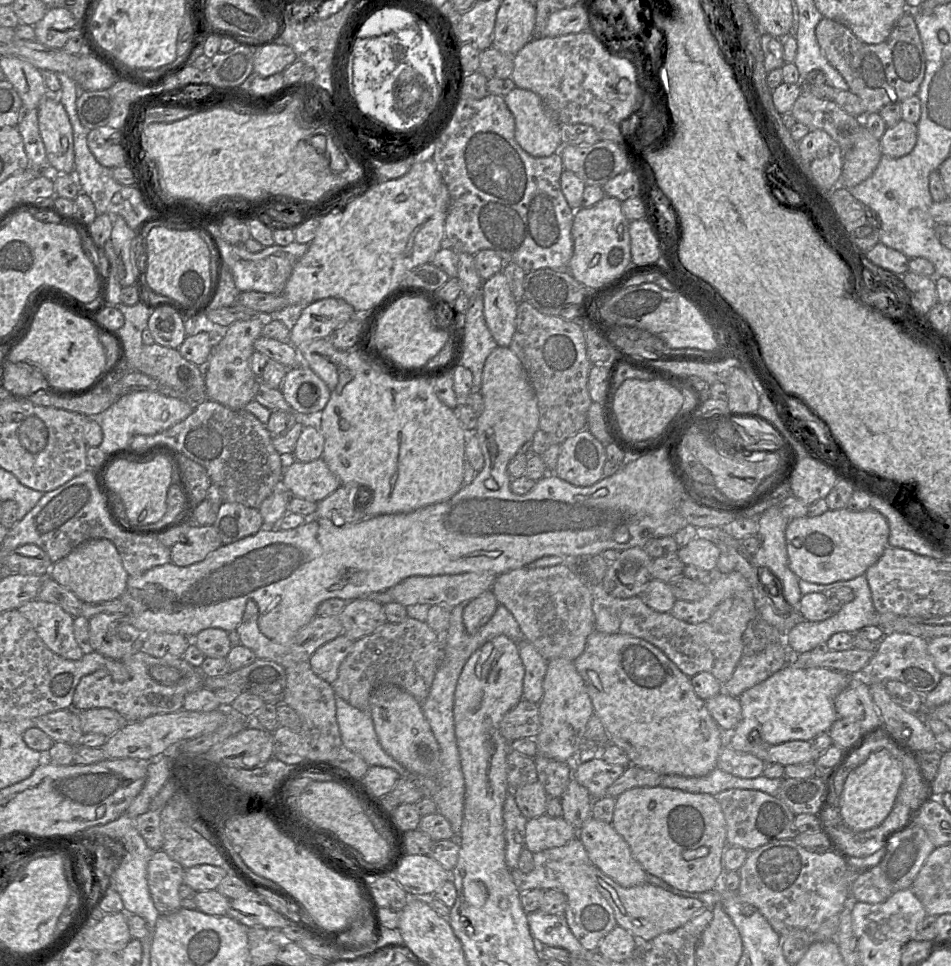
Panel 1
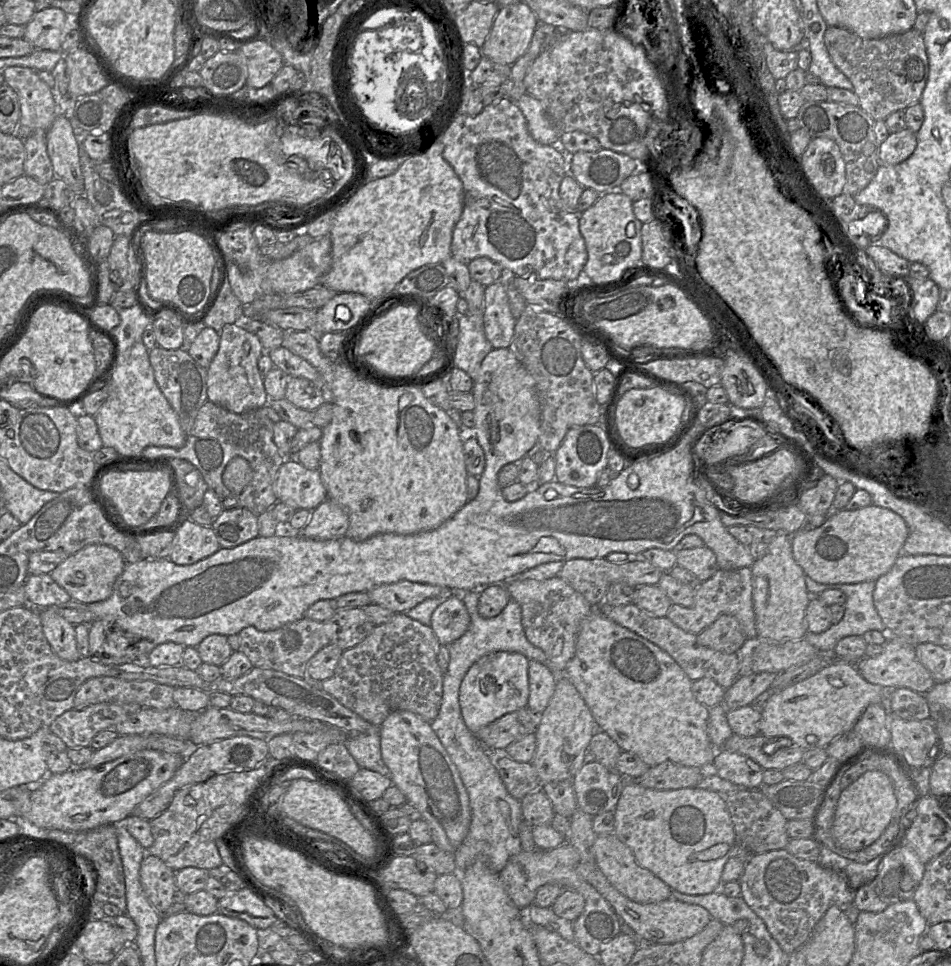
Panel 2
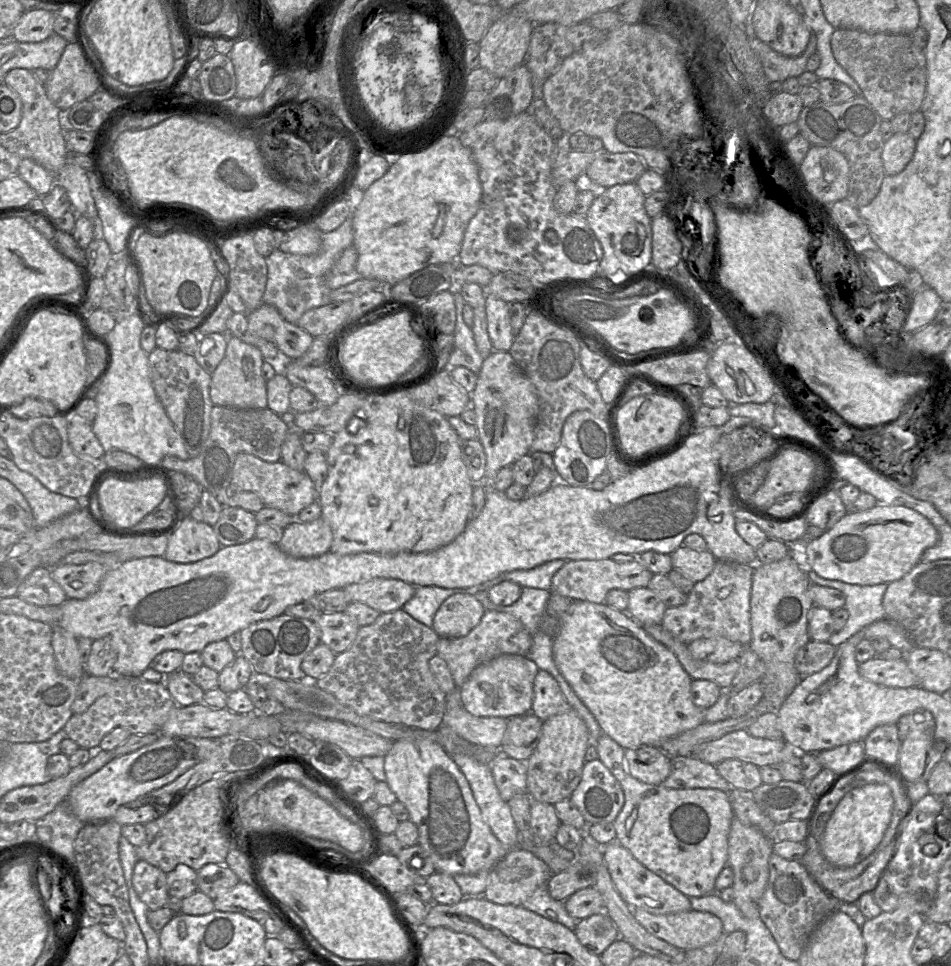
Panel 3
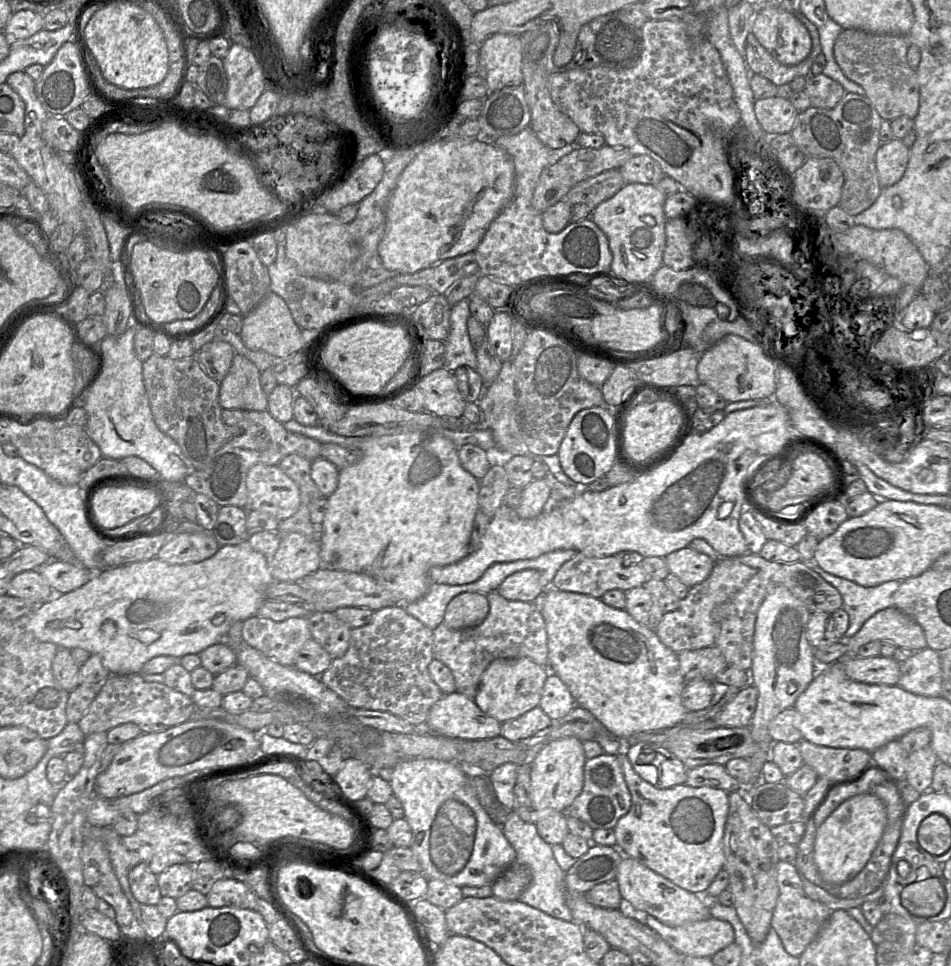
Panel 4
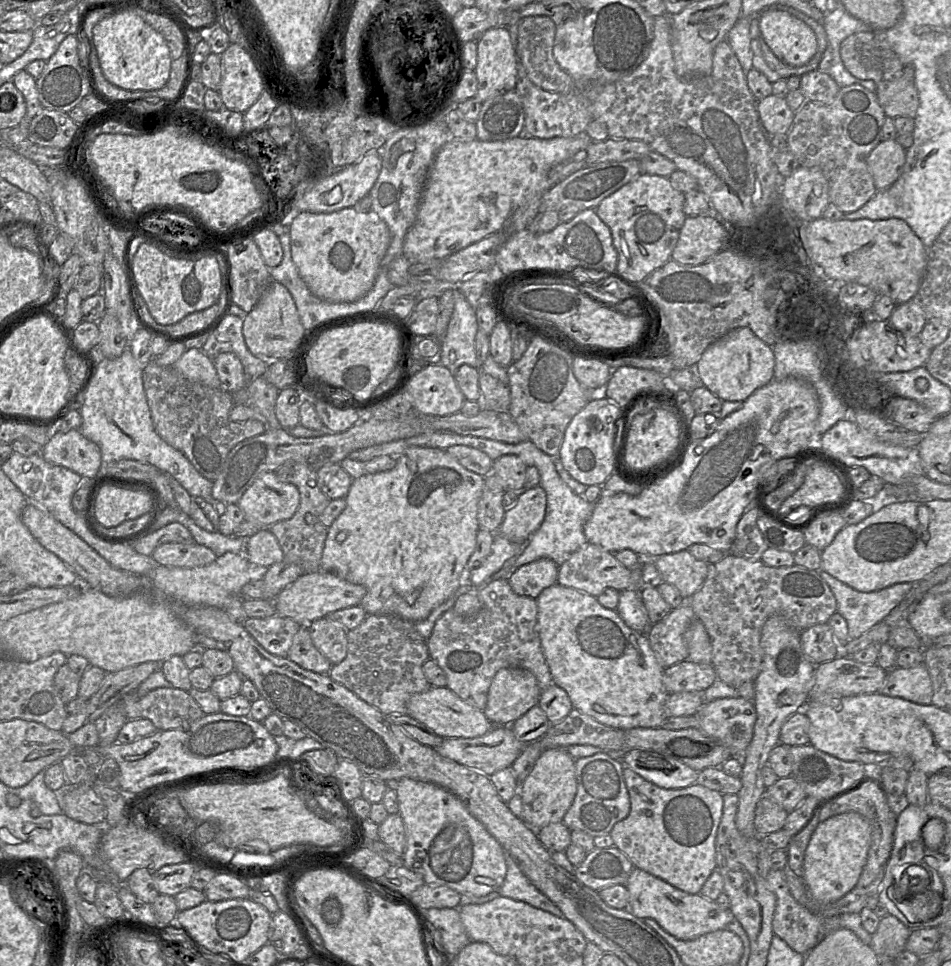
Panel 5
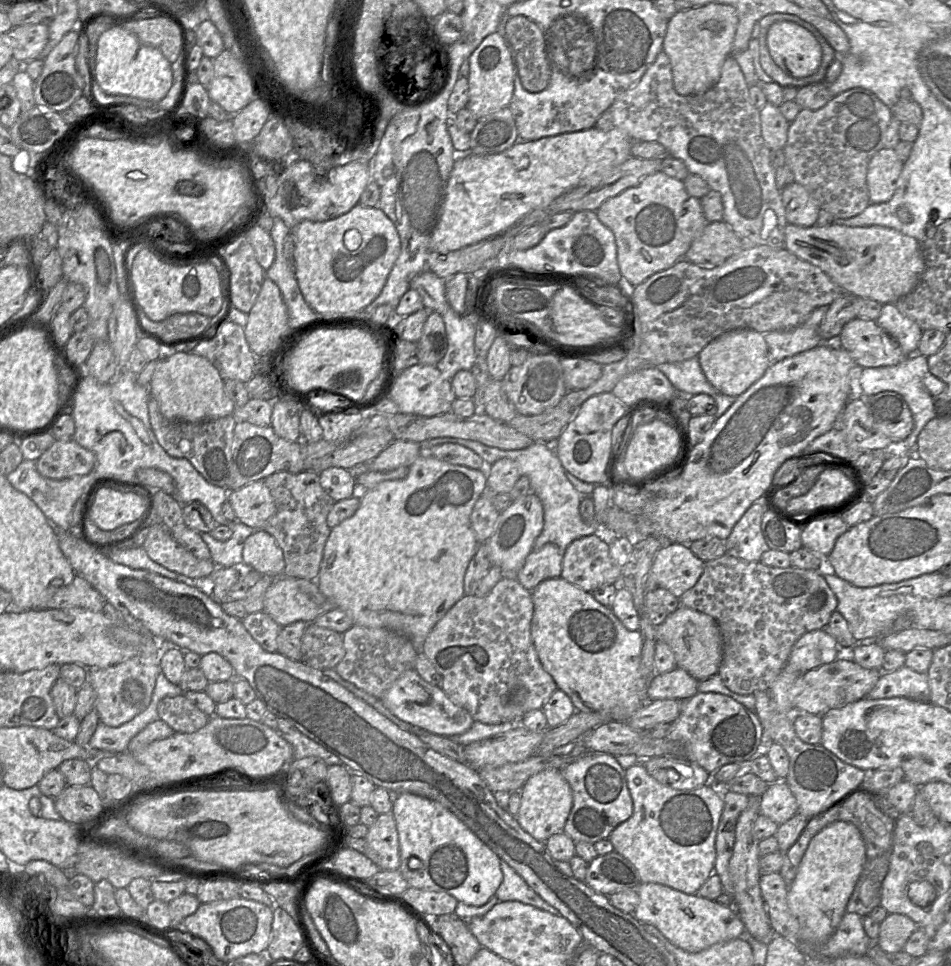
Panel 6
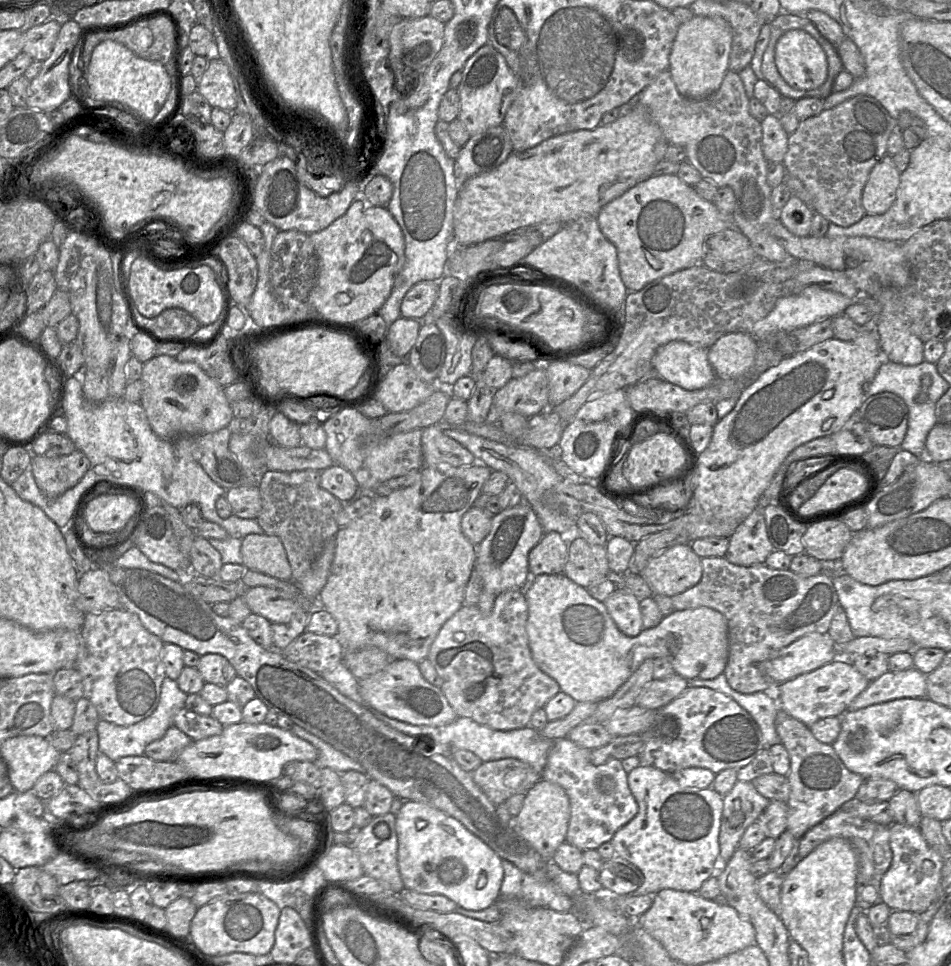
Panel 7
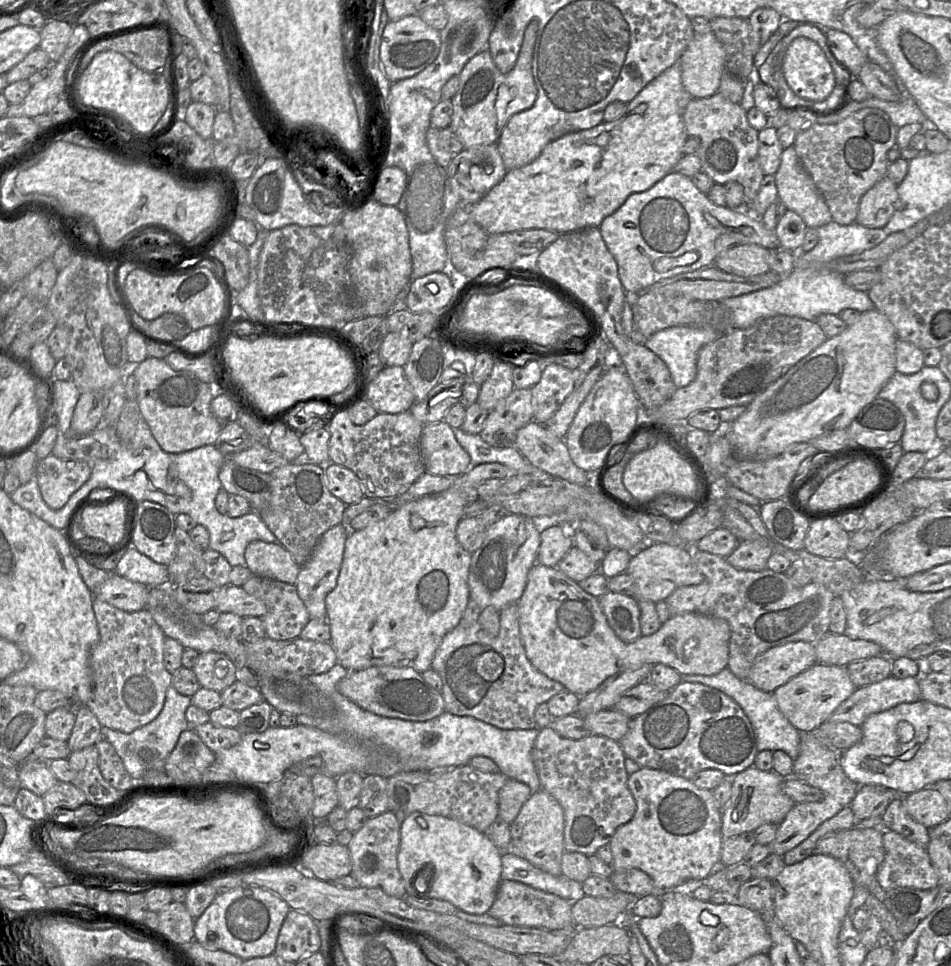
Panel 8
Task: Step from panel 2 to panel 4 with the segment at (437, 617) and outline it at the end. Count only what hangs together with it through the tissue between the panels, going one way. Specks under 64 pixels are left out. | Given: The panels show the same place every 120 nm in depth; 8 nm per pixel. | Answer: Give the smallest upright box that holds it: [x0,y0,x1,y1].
[443,592,489,630]

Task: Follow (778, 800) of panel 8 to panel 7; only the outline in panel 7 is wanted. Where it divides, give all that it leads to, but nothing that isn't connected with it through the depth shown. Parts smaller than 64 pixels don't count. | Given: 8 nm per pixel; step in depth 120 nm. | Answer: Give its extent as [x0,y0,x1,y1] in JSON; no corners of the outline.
[719,780,770,865]

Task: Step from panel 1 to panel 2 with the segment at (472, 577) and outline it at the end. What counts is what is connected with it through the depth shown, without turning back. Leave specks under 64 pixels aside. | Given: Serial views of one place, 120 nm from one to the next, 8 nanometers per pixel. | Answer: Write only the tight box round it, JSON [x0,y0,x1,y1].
[366,580,456,613]

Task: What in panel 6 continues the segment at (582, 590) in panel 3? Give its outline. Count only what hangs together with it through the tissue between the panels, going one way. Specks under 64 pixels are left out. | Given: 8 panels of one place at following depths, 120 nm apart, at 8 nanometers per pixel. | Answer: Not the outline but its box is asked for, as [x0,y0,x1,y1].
[560,534,622,592]

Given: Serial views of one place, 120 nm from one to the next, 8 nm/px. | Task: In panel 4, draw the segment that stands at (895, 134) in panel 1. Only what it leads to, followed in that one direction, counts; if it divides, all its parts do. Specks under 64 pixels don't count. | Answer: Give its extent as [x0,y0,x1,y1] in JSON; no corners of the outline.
[875,138,910,187]

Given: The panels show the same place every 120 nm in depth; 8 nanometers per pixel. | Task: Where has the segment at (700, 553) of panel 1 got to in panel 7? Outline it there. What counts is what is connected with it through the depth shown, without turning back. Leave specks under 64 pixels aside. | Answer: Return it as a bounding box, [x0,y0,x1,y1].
[640,544,702,597]

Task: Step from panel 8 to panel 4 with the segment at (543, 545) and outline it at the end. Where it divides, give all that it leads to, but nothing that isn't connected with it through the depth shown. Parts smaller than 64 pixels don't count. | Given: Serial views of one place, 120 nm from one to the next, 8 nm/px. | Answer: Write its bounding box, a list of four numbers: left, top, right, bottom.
[496,569,545,611]

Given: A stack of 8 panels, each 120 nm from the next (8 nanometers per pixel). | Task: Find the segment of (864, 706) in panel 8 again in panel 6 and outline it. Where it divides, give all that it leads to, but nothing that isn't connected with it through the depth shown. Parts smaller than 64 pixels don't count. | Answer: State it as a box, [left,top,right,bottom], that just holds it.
[864,666,930,702]

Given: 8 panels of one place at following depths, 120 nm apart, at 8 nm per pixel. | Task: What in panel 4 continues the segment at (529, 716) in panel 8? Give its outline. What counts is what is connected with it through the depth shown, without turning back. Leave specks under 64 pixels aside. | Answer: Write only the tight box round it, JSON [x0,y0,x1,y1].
[433,590,548,699]

